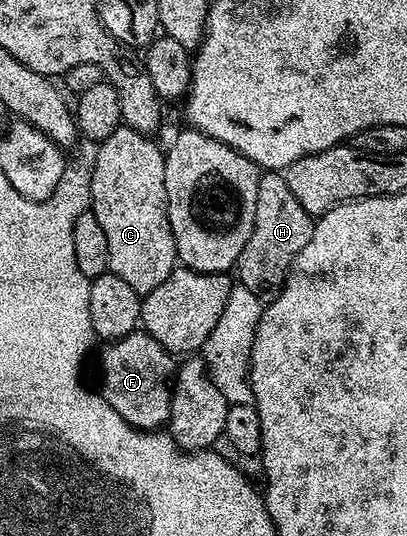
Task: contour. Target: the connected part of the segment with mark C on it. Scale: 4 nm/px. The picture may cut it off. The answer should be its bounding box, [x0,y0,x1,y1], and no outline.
[90,125,178,296]

